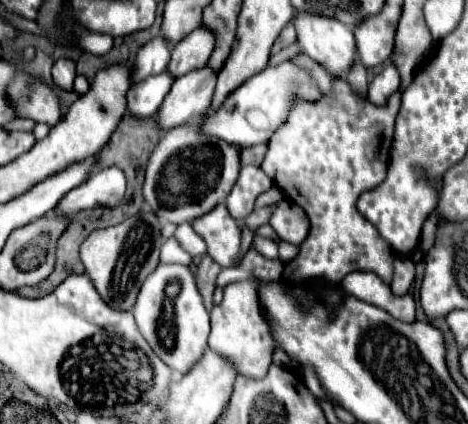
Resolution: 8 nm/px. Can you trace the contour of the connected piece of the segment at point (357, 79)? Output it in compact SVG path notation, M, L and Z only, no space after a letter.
M354 62L352 66L350 66L352 70L348 70L348 74L346 74L346 78L352 82L352 86L354 86L354 90L358 90L358 92L366 92L366 88L368 88L368 80L366 80L366 68L360 64L360 62Z

